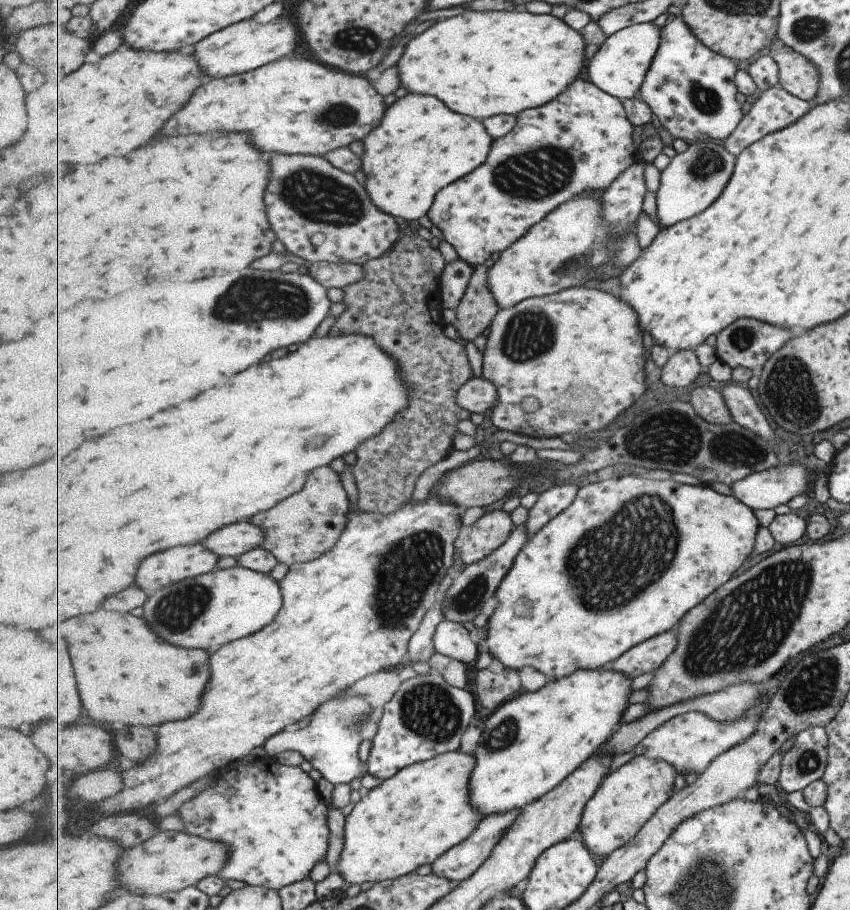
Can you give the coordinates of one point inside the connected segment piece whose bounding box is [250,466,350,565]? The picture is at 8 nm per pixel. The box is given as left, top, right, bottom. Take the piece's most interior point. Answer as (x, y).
(302, 528)

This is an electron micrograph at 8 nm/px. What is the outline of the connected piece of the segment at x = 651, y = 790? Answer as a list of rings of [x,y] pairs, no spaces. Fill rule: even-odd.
[[[636,755],[619,770],[606,776],[595,796],[588,802],[582,816],[580,829],[582,841],[587,842],[587,848],[597,857],[607,858],[615,853],[615,850],[629,845],[647,822],[650,822],[658,810],[676,793],[677,775],[679,770],[675,770],[675,766],[665,760]]]

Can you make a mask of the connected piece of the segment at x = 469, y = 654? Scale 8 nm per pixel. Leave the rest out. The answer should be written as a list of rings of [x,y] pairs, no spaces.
[[[441,621],[434,636],[434,644],[437,653],[470,667],[479,657],[477,644],[469,638],[469,631],[463,627],[463,624]]]

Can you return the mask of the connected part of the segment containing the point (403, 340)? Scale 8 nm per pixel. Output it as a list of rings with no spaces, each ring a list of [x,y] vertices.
[[[403,236],[389,252],[364,264],[365,278],[345,290],[347,309],[332,326],[331,336],[345,334],[367,334],[375,338],[383,352],[389,352],[401,368],[403,382],[409,392],[409,408],[395,416],[395,420],[375,438],[363,442],[363,446],[354,452],[358,459],[353,466],[359,490],[359,510],[391,514],[413,496],[417,480],[431,466],[447,458],[454,448],[457,424],[461,420],[470,420],[471,412],[457,404],[457,392],[473,378],[465,345],[445,336],[443,322],[442,276],[447,262],[431,242],[418,236]]]

